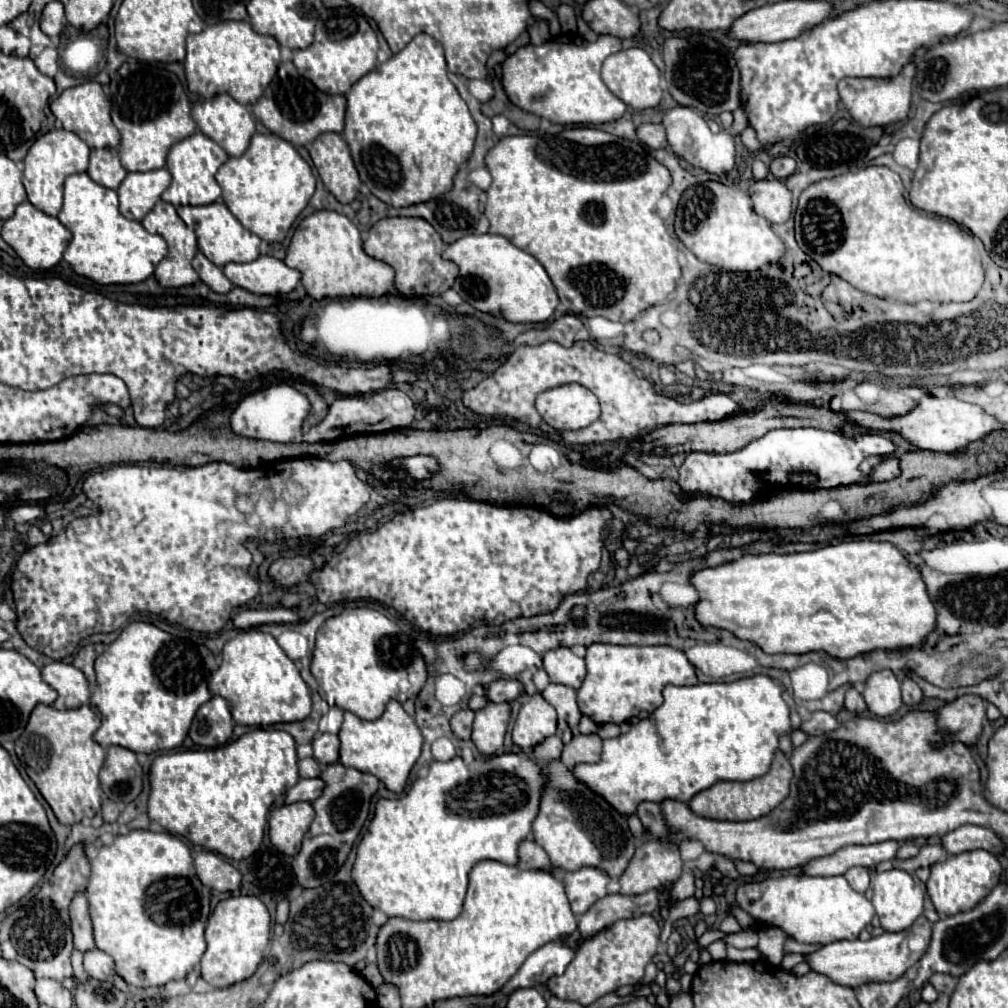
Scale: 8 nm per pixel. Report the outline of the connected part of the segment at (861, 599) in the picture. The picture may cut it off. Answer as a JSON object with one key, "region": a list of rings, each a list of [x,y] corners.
{"region":[[[853,540],[853,542],[841,542],[835,546],[825,546],[811,552],[795,552],[795,554],[745,554],[739,560],[721,564],[717,568],[703,568],[689,574],[691,586],[697,590],[699,600],[695,604],[695,618],[701,626],[713,626],[713,628],[725,628],[733,632],[739,640],[755,642],[763,652],[767,654],[805,654],[811,650],[825,650],[833,658],[853,658],[871,650],[895,650],[903,646],[921,646],[925,636],[935,628],[935,606],[925,590],[925,582],[915,566],[903,558],[903,554],[889,542],[871,542],[871,540]]]}

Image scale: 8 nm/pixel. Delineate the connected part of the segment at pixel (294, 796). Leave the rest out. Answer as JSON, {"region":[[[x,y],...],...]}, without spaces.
{"region":[[[301,778],[293,788],[287,790],[285,794],[285,802],[293,804],[293,802],[313,802],[315,798],[319,798],[319,794],[323,792],[323,780],[321,778]]]}

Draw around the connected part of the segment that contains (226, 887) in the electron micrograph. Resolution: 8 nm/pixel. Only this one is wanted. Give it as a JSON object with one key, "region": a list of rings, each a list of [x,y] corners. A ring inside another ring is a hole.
{"region":[[[199,852],[195,856],[195,870],[199,880],[217,890],[217,892],[239,892],[241,886],[241,874],[237,868],[233,868],[227,860],[223,860],[219,854],[215,852]]]}

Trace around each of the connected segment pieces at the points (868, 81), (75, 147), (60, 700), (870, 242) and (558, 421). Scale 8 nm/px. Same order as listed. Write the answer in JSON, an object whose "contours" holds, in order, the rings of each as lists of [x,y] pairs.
{"contours":[[[[909,62],[893,78],[843,78],[839,82],[839,96],[851,118],[863,126],[887,126],[891,122],[905,120],[911,106],[911,84],[915,76],[915,64]]],[[[51,130],[35,140],[25,156],[25,172],[23,186],[27,190],[29,202],[49,216],[57,216],[63,204],[63,182],[69,174],[85,172],[89,164],[89,146],[69,130]]],[[[51,662],[41,668],[43,680],[57,690],[57,700],[53,702],[53,708],[57,710],[69,710],[79,708],[89,702],[89,684],[81,670],[77,670],[71,664],[65,662]]],[[[869,166],[859,172],[821,180],[803,190],[795,212],[795,238],[825,272],[837,274],[853,288],[897,302],[969,302],[983,284],[983,266],[973,236],[953,220],[921,214],[903,198],[903,182],[885,166]]],[[[567,384],[539,394],[536,409],[555,430],[579,430],[599,418],[595,394],[579,384]]]]}

